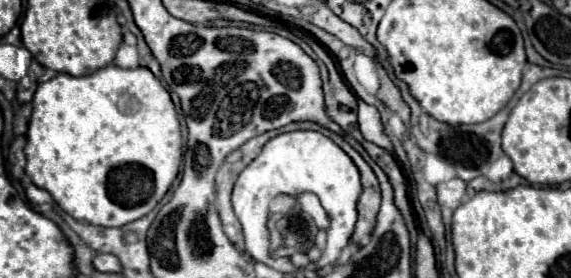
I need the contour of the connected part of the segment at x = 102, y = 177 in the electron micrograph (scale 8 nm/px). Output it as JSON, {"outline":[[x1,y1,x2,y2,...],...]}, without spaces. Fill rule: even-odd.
{"outline":[[107,65,91,75,83,75,83,77,73,77,69,73,59,73,53,79,41,83,33,95,33,115,29,121,26,132,25,157,27,157,27,167,25,173,31,177,31,181,41,187,47,189,53,197,53,201,65,211,69,213,73,219,77,221,85,221,91,225,99,225,99,227,123,227,125,223,131,223,143,215,147,215,169,191,169,187,173,185,177,173,179,173,179,165,181,165,183,157,184,140,181,134,179,117,175,111,175,105,171,101,171,95,167,93,167,89,163,89,163,85,159,83,159,79,147,69,147,67,137,67,137,69,121,69,117,65]]}

